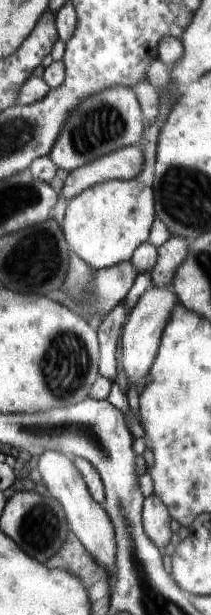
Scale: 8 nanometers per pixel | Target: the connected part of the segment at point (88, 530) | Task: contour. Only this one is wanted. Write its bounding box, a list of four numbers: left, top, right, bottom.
[37,451,118,596]

